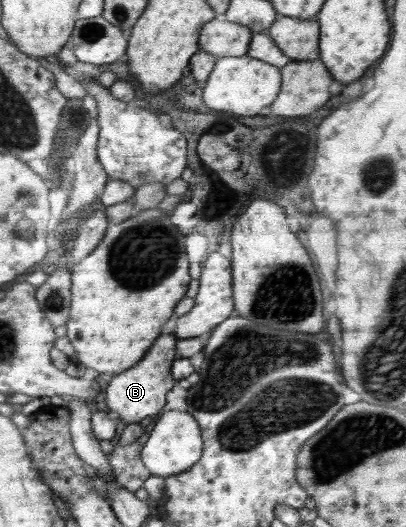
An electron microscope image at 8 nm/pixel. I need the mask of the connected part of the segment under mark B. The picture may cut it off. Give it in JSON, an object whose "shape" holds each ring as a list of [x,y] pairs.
{"shape":[[[174,333],[160,336],[160,340],[156,339],[156,346],[148,350],[148,356],[144,355],[144,360],[136,363],[136,368],[129,368],[127,371],[120,372],[113,375],[110,380],[106,392],[104,392],[104,402],[108,406],[108,410],[117,412],[120,420],[128,424],[141,423],[142,420],[152,416],[153,414],[159,415],[163,408],[166,406],[167,394],[172,387],[175,386],[176,380],[174,374],[171,372],[173,362],[178,358],[178,342],[179,337]]]}

